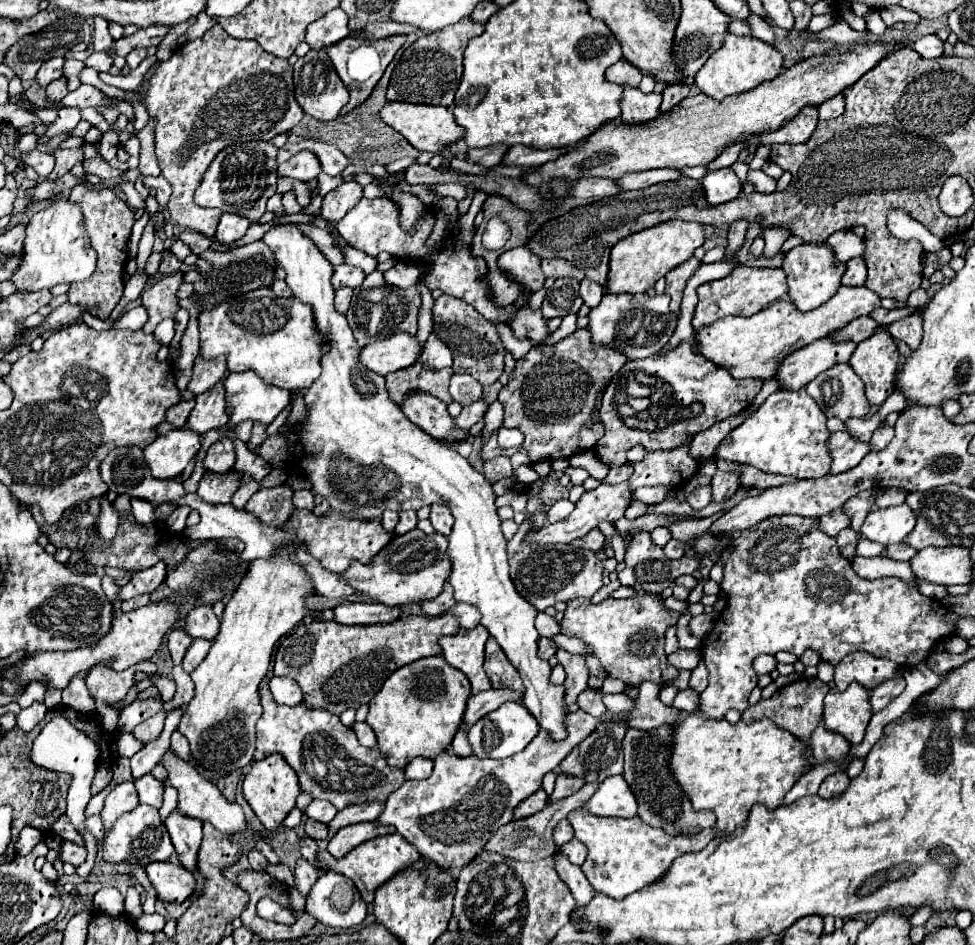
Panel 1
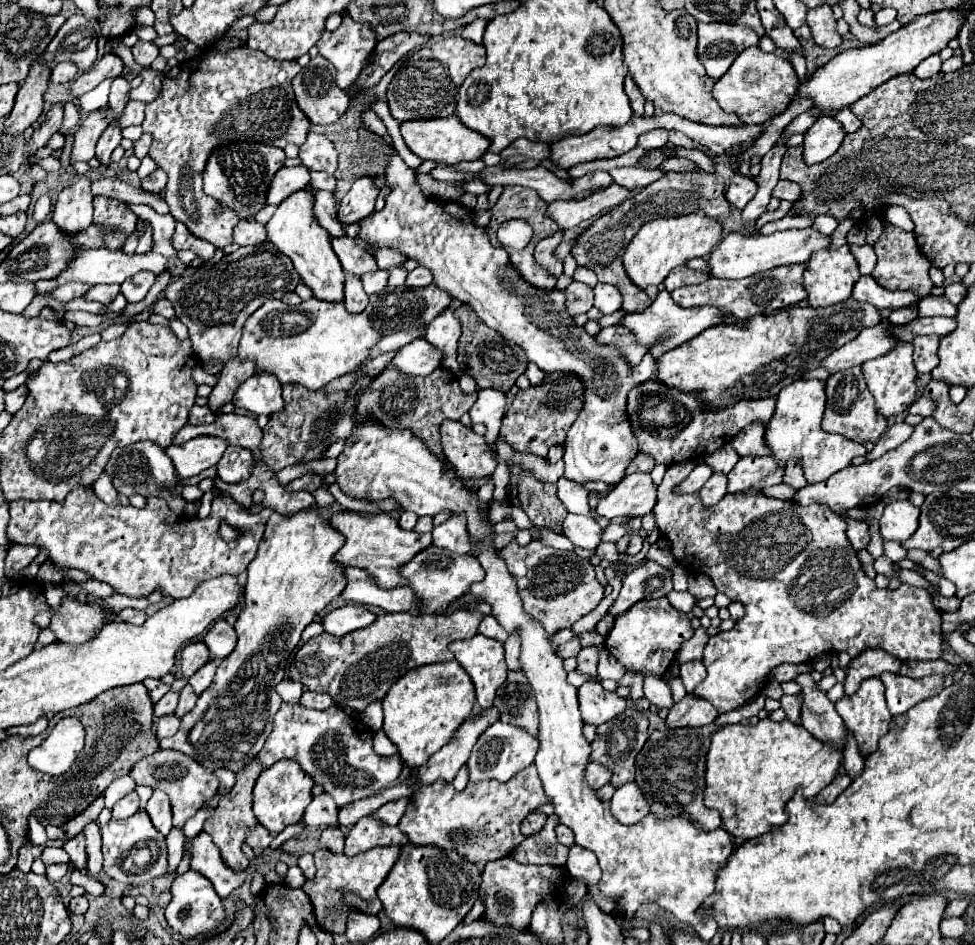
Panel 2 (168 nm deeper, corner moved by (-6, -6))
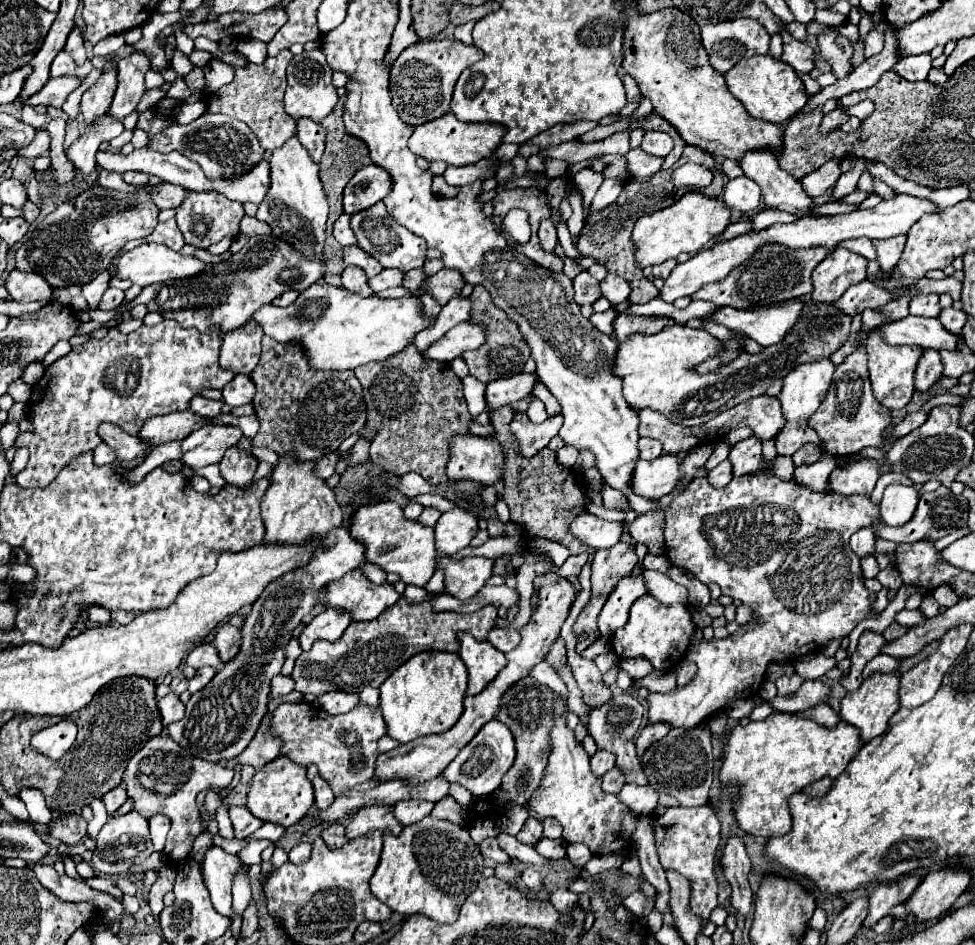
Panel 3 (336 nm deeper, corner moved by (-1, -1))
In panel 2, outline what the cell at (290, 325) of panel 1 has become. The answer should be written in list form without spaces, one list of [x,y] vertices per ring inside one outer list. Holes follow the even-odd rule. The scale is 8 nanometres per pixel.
[[[310,298],[296,306],[282,300],[268,300],[244,324],[238,358],[250,360],[256,372],[274,374],[280,384],[302,384],[320,390],[330,380],[350,374],[364,362],[370,348],[380,340],[366,312],[348,314],[342,304]]]

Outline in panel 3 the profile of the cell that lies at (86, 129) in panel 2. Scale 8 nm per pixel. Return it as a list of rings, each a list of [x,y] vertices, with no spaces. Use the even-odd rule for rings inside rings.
[[[117,67],[103,71],[101,77],[83,93],[81,113],[87,123],[93,123],[97,115],[103,115],[113,101],[113,89],[117,89]]]

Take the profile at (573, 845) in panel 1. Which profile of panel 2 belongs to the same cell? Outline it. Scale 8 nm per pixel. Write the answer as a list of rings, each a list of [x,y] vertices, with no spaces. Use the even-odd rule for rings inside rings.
[[[572,846],[570,848],[566,870],[572,878],[582,878],[586,884],[598,884],[600,874],[602,874],[596,856],[582,846]]]

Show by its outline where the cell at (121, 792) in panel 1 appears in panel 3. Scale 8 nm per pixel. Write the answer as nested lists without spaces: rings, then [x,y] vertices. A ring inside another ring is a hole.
[[[123,785],[111,789],[109,793],[103,795],[103,803],[105,803],[105,809],[107,809],[109,815],[113,815],[125,801],[127,801],[127,791],[125,791]]]

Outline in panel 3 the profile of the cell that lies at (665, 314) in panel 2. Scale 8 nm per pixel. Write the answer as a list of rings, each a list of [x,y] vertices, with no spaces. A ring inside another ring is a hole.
[[[801,301],[747,310],[721,307],[709,319],[725,325],[727,329],[741,329],[749,333],[749,337],[755,339],[759,345],[769,347],[773,343],[779,343],[789,333],[789,329],[799,321],[803,307],[805,303]]]

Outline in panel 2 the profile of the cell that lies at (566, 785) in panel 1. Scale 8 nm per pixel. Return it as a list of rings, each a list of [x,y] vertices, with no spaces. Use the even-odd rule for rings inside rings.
[[[590,762],[590,764],[586,766],[584,782],[590,784],[594,790],[598,790],[598,788],[602,788],[604,784],[608,784],[610,776],[612,776],[610,770],[606,770],[604,766],[600,766],[600,764],[596,764],[596,762]]]

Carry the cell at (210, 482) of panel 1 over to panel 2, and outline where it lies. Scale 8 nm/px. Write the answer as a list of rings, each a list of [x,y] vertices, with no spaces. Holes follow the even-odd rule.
[[[282,386],[284,396],[284,410],[270,416],[270,422],[262,430],[262,450],[260,458],[270,466],[270,470],[280,472],[282,468],[298,462],[308,462],[314,458],[322,458],[322,452],[336,442],[338,438],[344,440],[352,430],[352,410],[354,402],[346,398],[344,392],[324,394],[324,392],[310,392],[304,386]]]

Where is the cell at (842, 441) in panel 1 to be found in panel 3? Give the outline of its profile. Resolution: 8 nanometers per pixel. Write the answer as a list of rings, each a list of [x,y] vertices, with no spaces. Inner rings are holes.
[[[917,411],[917,413],[909,413],[899,425],[895,425],[893,429],[891,429],[891,433],[889,433],[889,437],[891,439],[899,439],[899,437],[903,437],[903,435],[907,435],[907,433],[911,433],[913,429],[917,429],[917,427],[921,427],[925,421],[927,421],[927,415],[929,413],[923,413],[923,411]]]

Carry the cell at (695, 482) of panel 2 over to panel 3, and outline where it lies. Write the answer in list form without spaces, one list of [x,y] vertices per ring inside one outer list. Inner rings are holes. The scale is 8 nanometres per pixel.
[[[721,439],[721,441],[717,441],[717,443],[713,443],[713,453],[711,453],[709,461],[705,463],[705,465],[709,467],[709,471],[711,471],[717,463],[725,461],[725,459],[729,457],[729,451],[731,451],[731,445],[729,445],[729,443],[725,443],[723,439]]]

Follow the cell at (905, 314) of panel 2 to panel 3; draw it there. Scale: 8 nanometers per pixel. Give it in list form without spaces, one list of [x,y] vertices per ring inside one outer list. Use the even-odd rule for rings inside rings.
[[[929,293],[929,295],[913,297],[909,311],[913,315],[921,315],[921,317],[939,317],[939,313],[941,313],[939,295],[937,293]]]

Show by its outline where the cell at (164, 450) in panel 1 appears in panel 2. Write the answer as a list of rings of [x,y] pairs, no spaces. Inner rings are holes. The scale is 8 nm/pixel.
[[[198,436],[182,446],[168,446],[166,454],[172,458],[178,476],[192,478],[202,470],[216,466],[222,452],[226,450],[228,442],[216,436]]]

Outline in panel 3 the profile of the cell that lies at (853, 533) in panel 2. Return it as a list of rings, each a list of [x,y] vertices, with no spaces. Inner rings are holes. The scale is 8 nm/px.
[[[867,527],[867,529],[859,529],[857,533],[853,533],[851,549],[853,549],[853,553],[857,553],[857,557],[875,555],[875,533],[873,533],[873,529]]]

